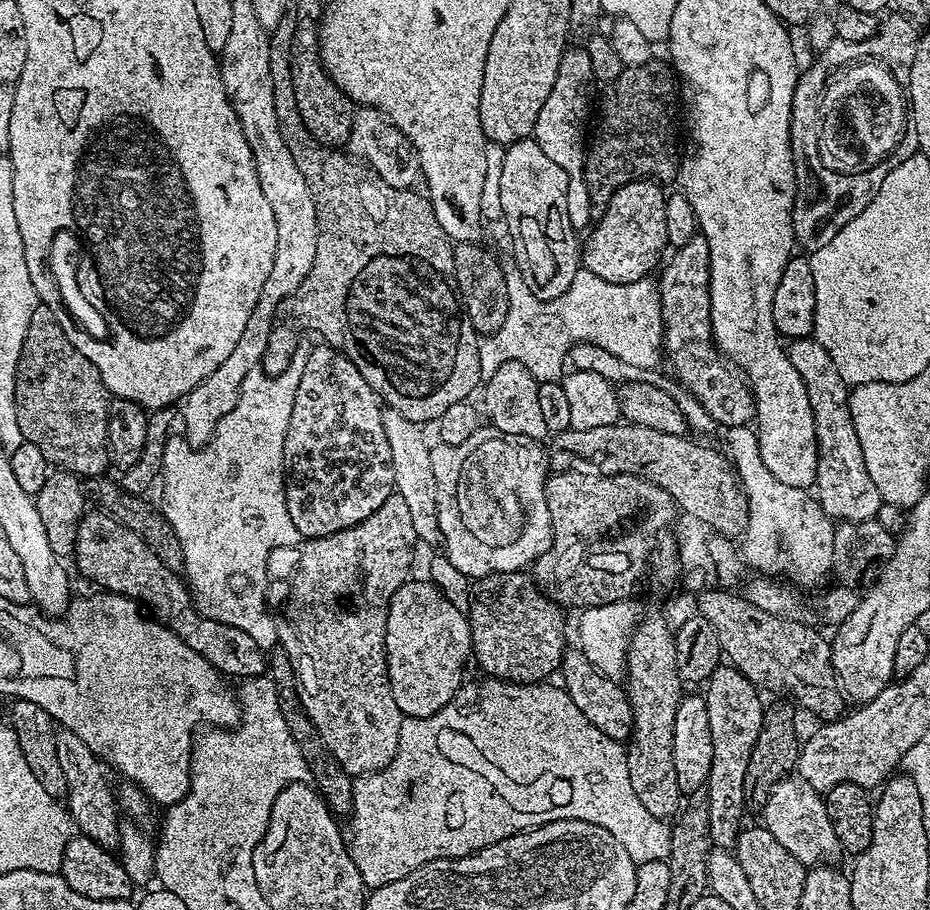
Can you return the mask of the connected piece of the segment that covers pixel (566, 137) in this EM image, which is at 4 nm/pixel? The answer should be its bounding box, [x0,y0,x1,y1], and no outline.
[531,47,598,230]

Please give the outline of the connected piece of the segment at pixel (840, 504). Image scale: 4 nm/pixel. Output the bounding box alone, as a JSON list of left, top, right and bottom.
[787,339,882,522]

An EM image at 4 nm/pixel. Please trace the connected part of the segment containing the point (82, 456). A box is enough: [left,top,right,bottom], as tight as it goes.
[14,303,110,478]

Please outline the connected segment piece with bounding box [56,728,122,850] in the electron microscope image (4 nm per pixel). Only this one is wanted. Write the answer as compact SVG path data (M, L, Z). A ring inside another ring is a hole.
M60 728L56 732L56 749L58 766L62 766L62 778L66 778L66 807L73 825L104 848L115 849L121 839L122 812L118 807L117 793L108 785L105 765L94 754L94 750L90 750L90 746L86 746L86 742L82 742L82 738L68 728Z

